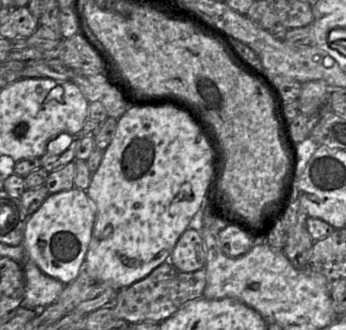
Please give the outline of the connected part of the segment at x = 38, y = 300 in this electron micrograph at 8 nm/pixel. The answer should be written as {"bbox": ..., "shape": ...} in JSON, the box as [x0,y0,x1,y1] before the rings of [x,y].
{"bbox":[21,259,65,310],"shape":[[[30,259],[21,264],[25,279],[24,297],[21,306],[40,310],[53,303],[61,294],[65,284],[44,274]]]}

